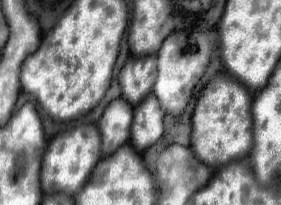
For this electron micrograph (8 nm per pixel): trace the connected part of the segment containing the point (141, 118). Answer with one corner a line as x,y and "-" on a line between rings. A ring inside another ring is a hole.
148,96
140,108
134,110
132,120
132,146
138,152
144,152
148,146
152,146
162,134
164,134
164,110
160,108
160,102
156,96

